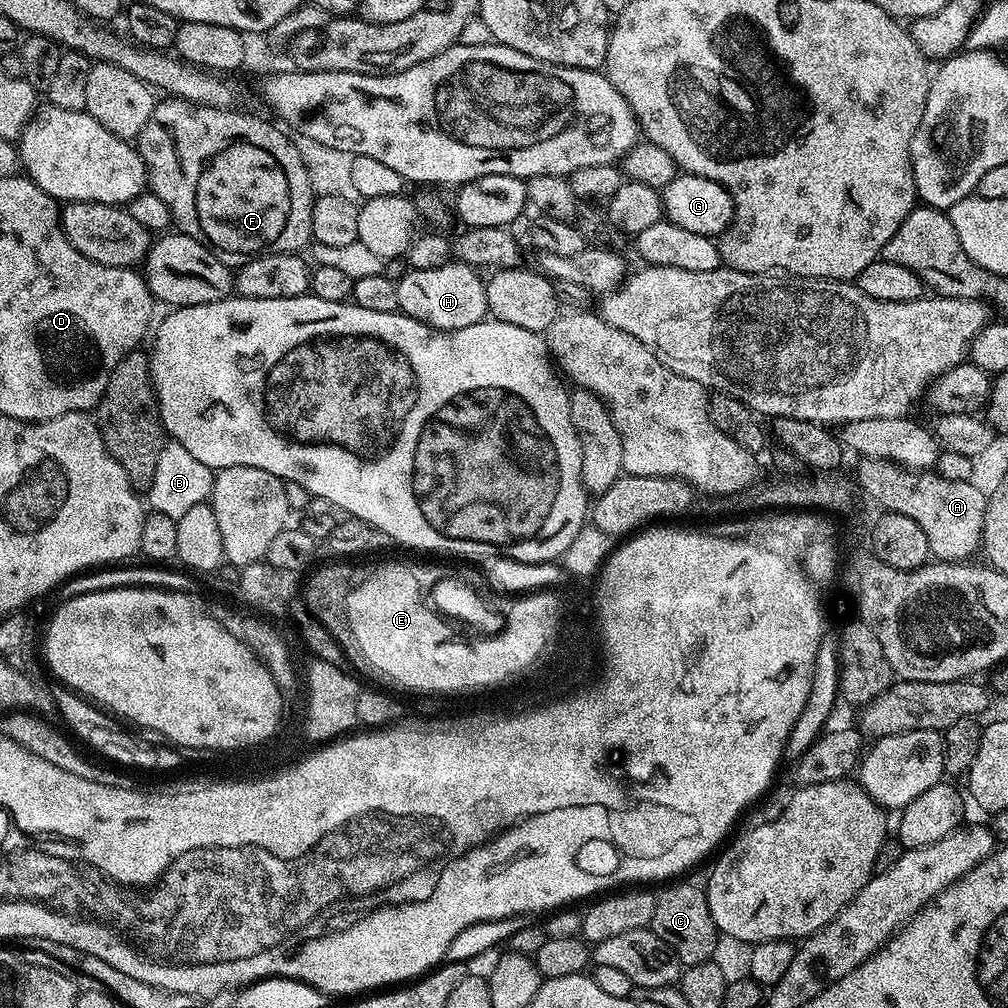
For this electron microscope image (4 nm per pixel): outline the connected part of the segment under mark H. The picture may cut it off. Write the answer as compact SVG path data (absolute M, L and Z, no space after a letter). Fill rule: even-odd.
M449 262L434 270L412 268L395 281L398 309L405 316L432 328L439 328L441 332L453 332L466 326L474 326L488 316L485 281L482 276L480 280L480 276L481 273L477 269L459 262Z

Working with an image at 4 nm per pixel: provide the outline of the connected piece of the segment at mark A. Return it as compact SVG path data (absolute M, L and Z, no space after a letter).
M861 459L860 484L868 491L872 500L881 504L880 508L885 512L897 512L910 518L918 524L918 529L926 534L931 555L940 562L964 562L975 552L979 553L984 539L984 515L988 505L988 496L980 488L972 485L971 479L947 480L936 471L908 471L889 460Z

